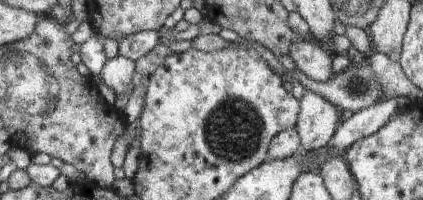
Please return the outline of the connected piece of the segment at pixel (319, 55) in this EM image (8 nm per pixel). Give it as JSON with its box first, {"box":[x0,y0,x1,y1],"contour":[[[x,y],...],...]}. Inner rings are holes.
{"box":[288,37,331,83],"contour":[[[311,37],[292,43],[288,55],[295,66],[313,81],[325,83],[331,78],[331,54]]]}

